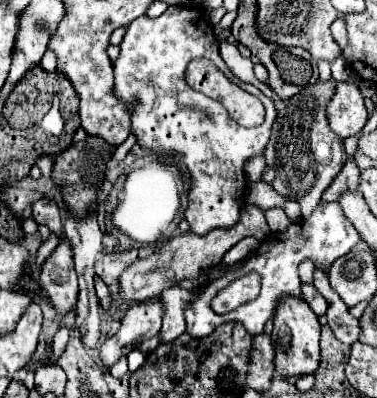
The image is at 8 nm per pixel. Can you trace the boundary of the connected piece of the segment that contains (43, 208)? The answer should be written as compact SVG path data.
M40 198L34 202L32 210L26 208L22 212L22 218L30 218L38 224L38 226L46 226L50 228L52 234L56 234L58 238L62 236L62 218L60 218L60 210L56 206L56 202L52 200L46 200L46 198Z

